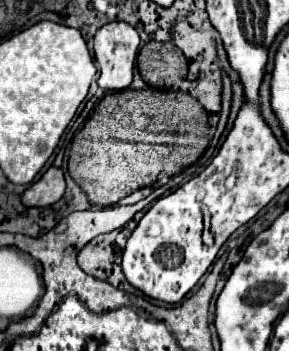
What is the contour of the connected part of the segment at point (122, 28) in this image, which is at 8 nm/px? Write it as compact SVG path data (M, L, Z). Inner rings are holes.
M113 21L97 29L93 43L99 65L99 87L103 91L123 91L133 81L139 33L125 21Z

